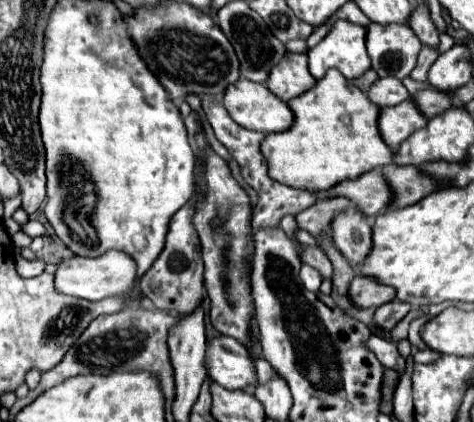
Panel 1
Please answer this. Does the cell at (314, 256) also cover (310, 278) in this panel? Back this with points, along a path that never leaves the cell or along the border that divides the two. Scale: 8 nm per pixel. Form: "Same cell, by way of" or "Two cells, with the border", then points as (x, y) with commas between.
Two cells, with the border (303, 264), (310, 266), (315, 270), (318, 270), (321, 273), (323, 279)

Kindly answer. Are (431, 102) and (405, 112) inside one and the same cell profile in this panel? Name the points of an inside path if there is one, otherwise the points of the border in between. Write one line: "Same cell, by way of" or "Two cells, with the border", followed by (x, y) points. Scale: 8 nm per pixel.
Two cells, with the border (413, 96), (414, 101), (417, 102), (418, 107), (422, 110), (423, 116), (426, 116), (429, 120)

